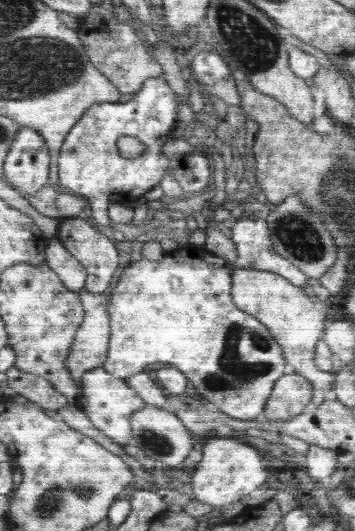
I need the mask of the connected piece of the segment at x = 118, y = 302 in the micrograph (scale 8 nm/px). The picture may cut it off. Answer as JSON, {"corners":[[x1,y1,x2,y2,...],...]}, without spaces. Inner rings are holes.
{"corners":[[263,218,238,219,238,222,231,228,229,236,234,241,238,253,238,258,234,262,224,261,220,257,216,257,208,252,204,247,184,245,174,249,172,252,166,253,162,260,153,261,143,258,138,262,130,262,130,265,124,268,116,288,114,288,108,298,108,317,110,317,111,334,109,337,108,356,101,368,124,381,125,378,129,376,137,376,139,372,142,372,146,368,146,365,154,363,170,364,178,368,178,370,181,370,184,376,195,386,197,394,200,394,200,396,208,400,208,402,212,402,212,406,216,404,216,408,220,409,224,414,228,414,228,416,232,416,232,418,248,420,248,418,256,418,256,416,261,416,264,413,265,406,268,404,270,396,272,396,276,382,289,371,289,368,286,364,285,352,282,351,282,347,277,343,276,339,270,335,269,328,258,319,253,318,252,315,246,314,245,311,234,306,232,300,234,274,231,268,237,266,238,268,248,268,252,270,267,270,268,272,273,272,274,274,279,274,289,279,294,286,300,286,302,289,306,290,311,289,311,287,308,285,308,276,273,249,272,243,270,242,269,228,266,226,266,222,264,222]]}

